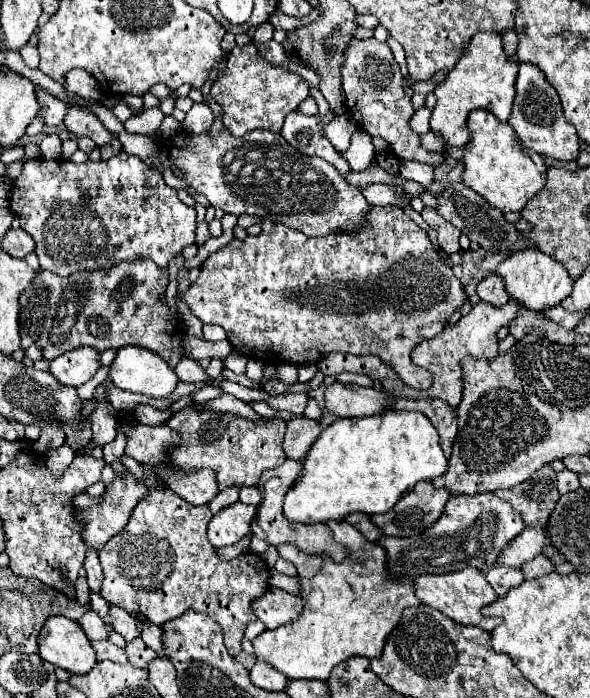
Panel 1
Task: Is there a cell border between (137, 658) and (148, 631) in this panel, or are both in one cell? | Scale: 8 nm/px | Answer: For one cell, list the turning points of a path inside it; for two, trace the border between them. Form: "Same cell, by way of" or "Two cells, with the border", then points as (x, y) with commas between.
Two cells, with the border (140, 637), (143, 639), (143, 642), (145, 642), (145, 644), (149, 646), (150, 649), (154, 650), (154, 653), (157, 653), (158, 657)

